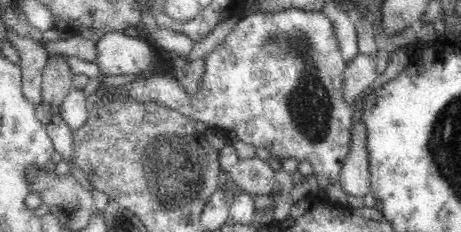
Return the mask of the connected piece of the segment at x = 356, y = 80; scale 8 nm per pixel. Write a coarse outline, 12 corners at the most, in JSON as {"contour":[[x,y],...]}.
{"contour":[[358,54],[343,71],[350,109],[377,75],[375,56]]}

